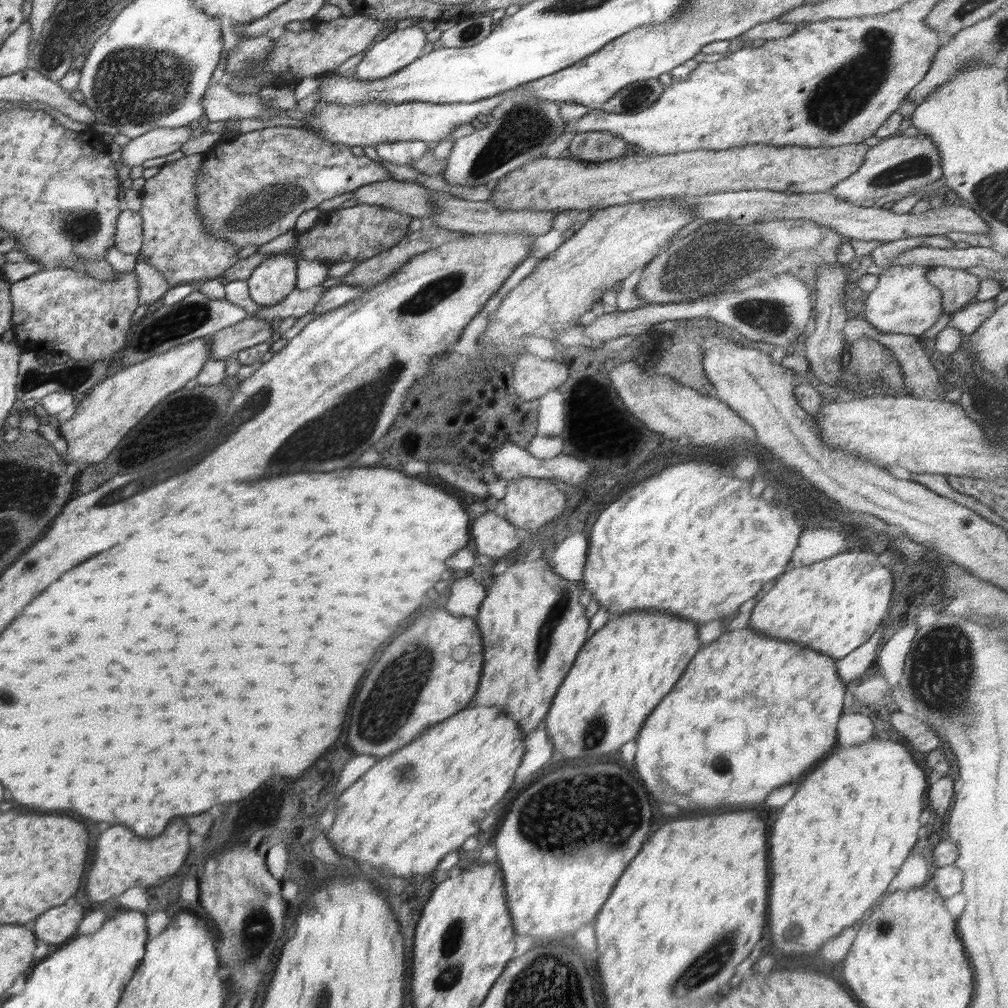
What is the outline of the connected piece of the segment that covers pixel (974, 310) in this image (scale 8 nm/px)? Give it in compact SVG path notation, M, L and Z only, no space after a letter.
M994 299L970 302L967 306L951 314L947 326L960 330L962 336L973 333L980 324L995 312Z

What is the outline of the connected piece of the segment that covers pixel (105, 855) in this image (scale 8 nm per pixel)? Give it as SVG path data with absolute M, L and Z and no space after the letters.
M172 818L170 824L166 826L166 832L162 832L158 838L152 838L152 840L138 838L126 826L108 828L104 834L100 834L96 842L96 854L88 874L86 894L94 902L104 902L108 898L114 900L114 896L122 894L124 890L136 884L142 884L144 888L148 888L148 886L158 886L166 882L184 864L188 856L188 834L190 830L184 818Z

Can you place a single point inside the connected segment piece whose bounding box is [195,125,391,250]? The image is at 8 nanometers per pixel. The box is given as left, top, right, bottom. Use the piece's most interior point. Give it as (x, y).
(250, 190)

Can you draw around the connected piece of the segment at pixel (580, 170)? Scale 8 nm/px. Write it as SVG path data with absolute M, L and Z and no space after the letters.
M863 143L858 144L846 144L842 146L834 146L832 148L828 147L799 147L799 146L789 146L789 147L776 147L770 145L750 145L746 144L744 146L738 146L726 150L691 150L690 152L676 153L676 154L645 154L641 152L637 153L628 153L627 156L622 156L618 159L612 159L603 163L597 162L584 162L572 158L550 158L545 154L540 158L535 158L534 160L528 161L526 164L520 165L518 168L515 168L512 172L505 174L503 177L500 177L497 180L497 183L492 184L491 188L493 189L493 197L488 201L491 202L496 208L501 208L502 210L514 210L522 211L525 208L529 208L530 211L570 211L572 208L575 208L576 211L588 211L590 208L599 207L609 207L614 205L623 205L626 203L638 202L638 201L652 201L654 199L664 199L668 196L704 196L708 194L714 194L718 192L726 191L747 191L754 189L766 189L771 191L780 191L780 192L790 192L790 193L822 193L830 192L833 186L836 186L839 182L846 180L851 174L854 174L860 165L862 164L865 154L868 152L870 147Z

